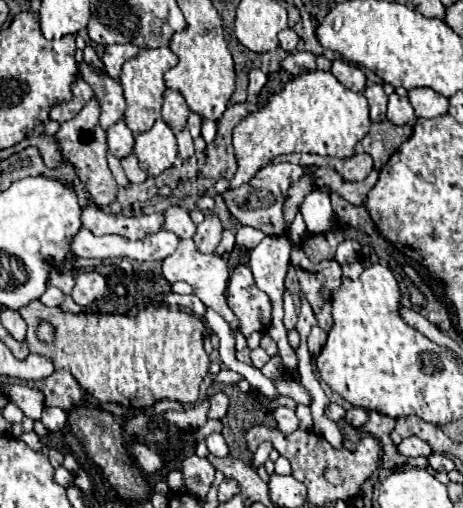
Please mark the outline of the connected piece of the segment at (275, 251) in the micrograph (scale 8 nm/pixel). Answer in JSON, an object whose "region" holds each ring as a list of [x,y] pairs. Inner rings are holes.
{"region":[[[266,237],[256,249],[250,251],[250,269],[254,273],[254,281],[256,287],[260,291],[264,291],[270,297],[272,303],[272,325],[268,327],[268,335],[278,343],[280,349],[280,357],[284,361],[286,373],[290,375],[298,375],[298,361],[296,361],[296,353],[286,337],[286,329],[282,325],[282,317],[284,317],[284,277],[286,277],[286,269],[290,265],[290,243],[286,237]]]}

